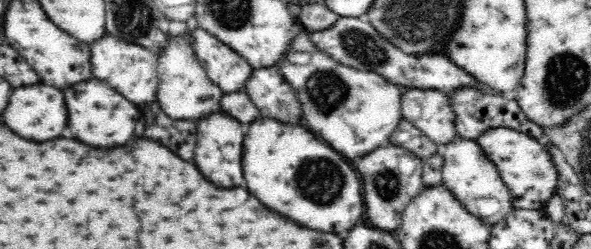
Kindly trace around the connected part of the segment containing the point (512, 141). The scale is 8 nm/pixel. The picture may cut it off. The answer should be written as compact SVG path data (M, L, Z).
M494 128L478 136L477 142L489 160L497 166L503 182L511 193L515 209L537 210L546 206L547 200L556 192L558 172L551 156L541 146L542 141L537 142L537 139L533 140L528 134L515 132L511 128Z

